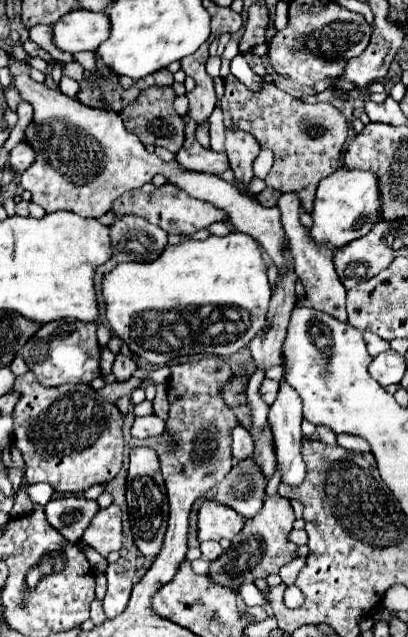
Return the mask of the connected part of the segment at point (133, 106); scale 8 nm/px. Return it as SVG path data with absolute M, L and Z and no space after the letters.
M149 87L149 89L145 89L133 103L129 103L121 111L121 117L123 117L127 131L133 131L141 139L143 145L165 147L167 151L177 153L185 141L185 121L173 109L175 97L177 95L175 95L173 87Z

